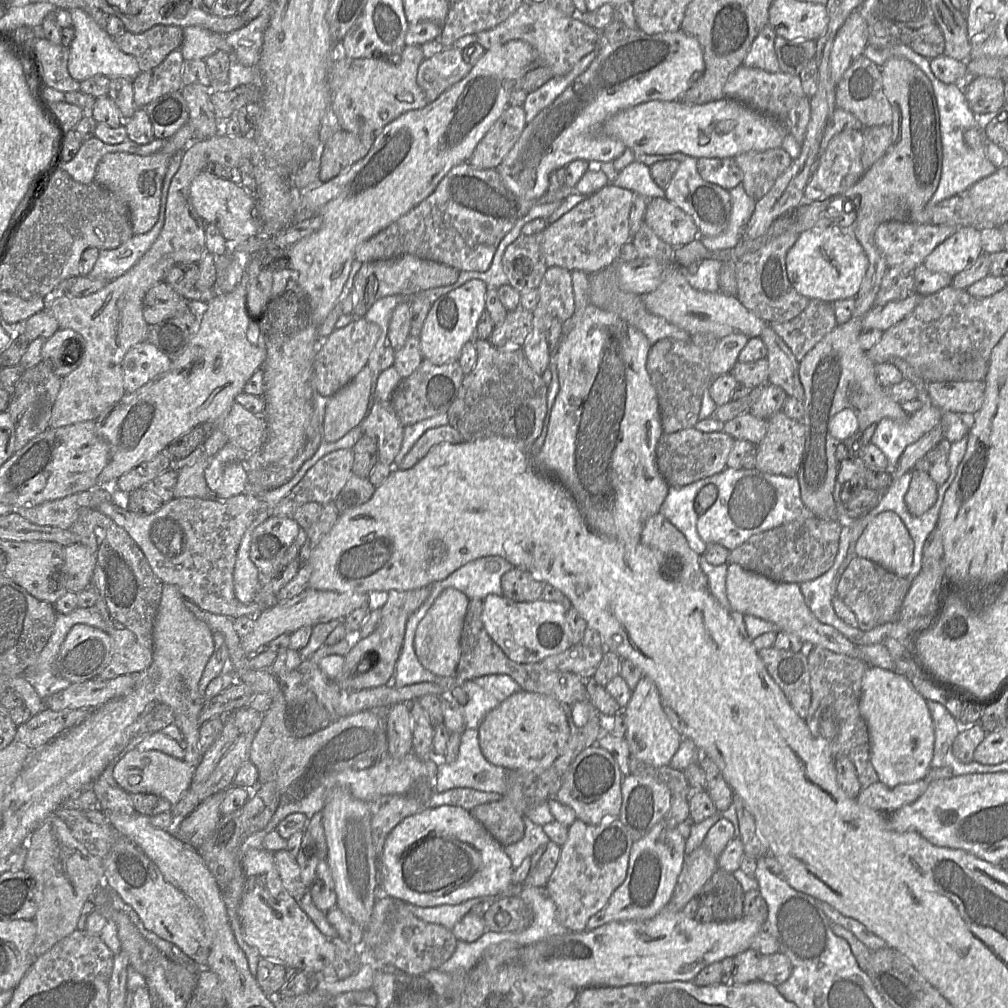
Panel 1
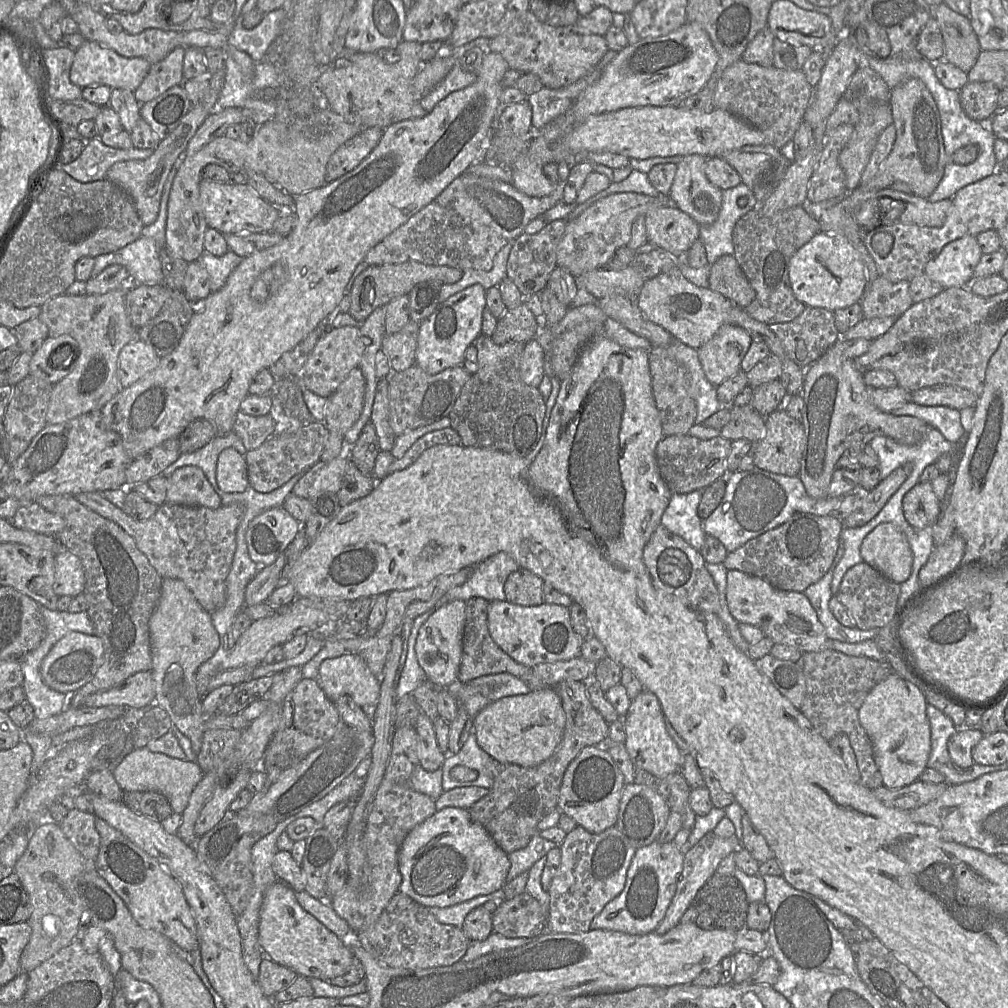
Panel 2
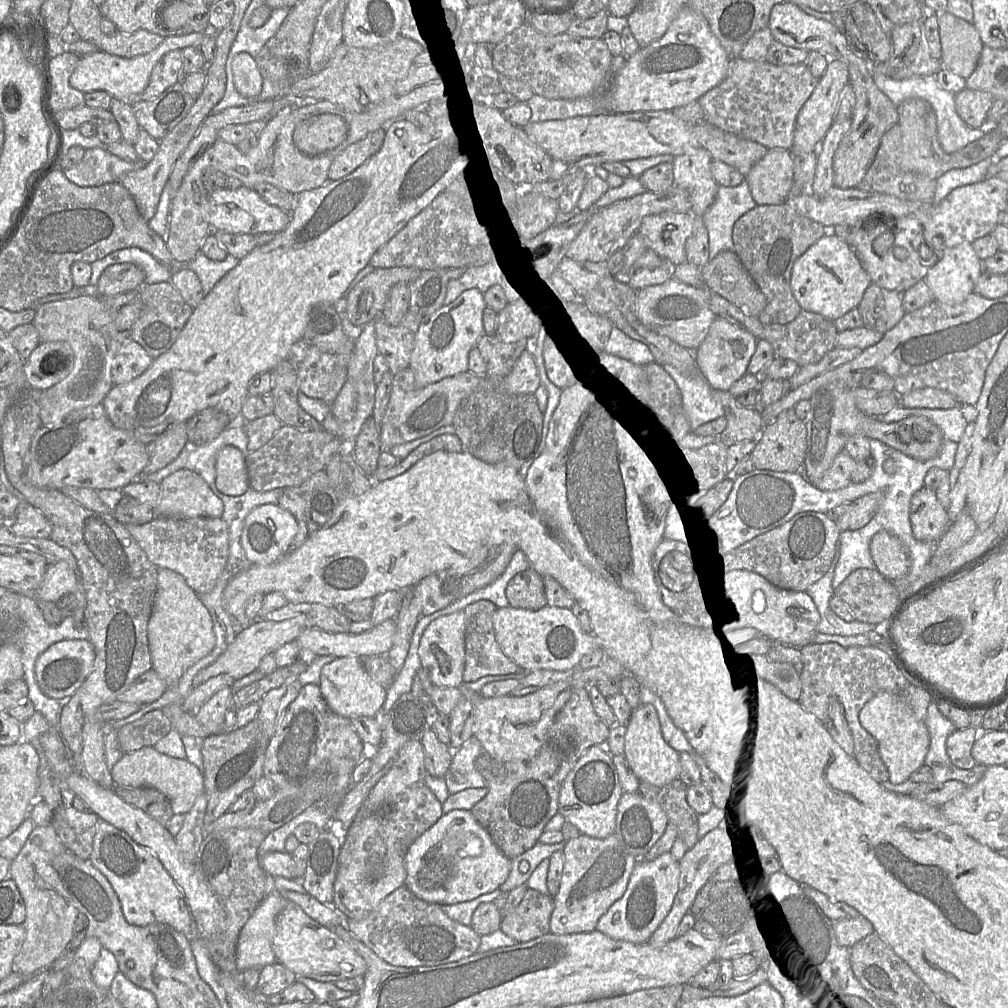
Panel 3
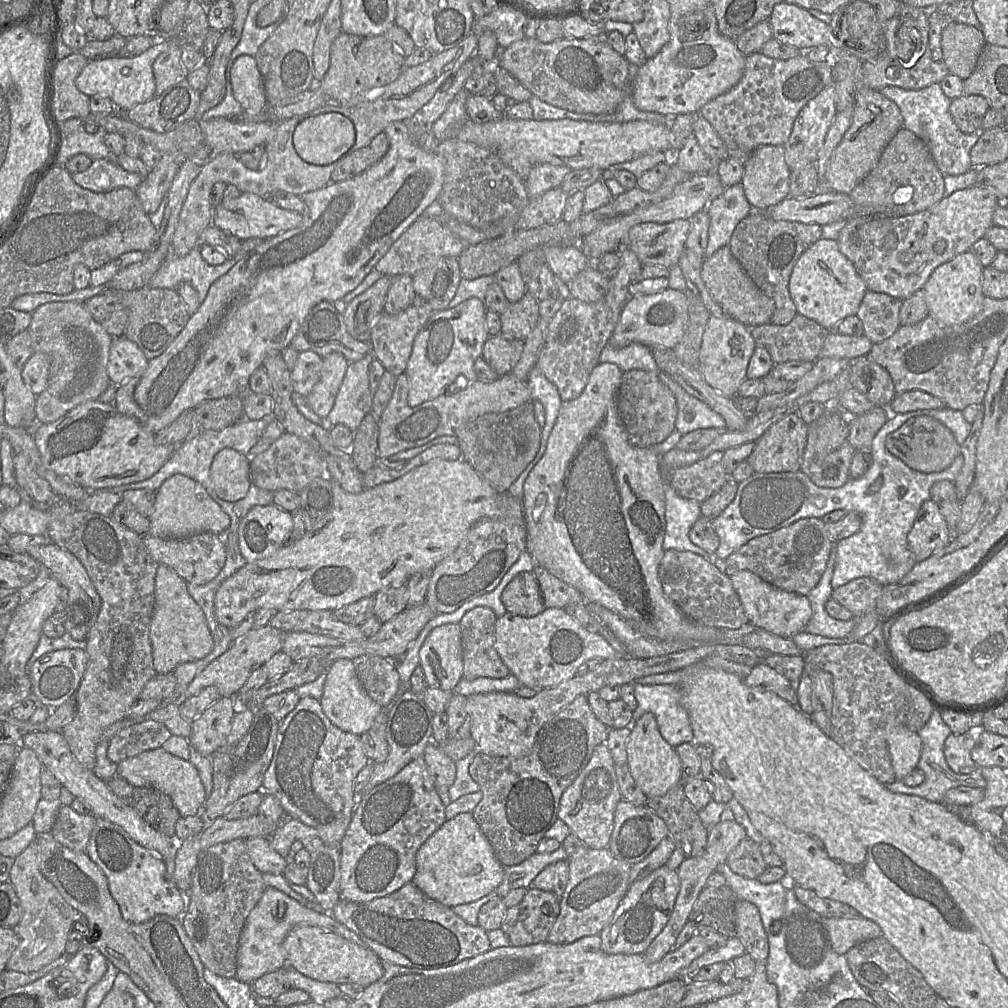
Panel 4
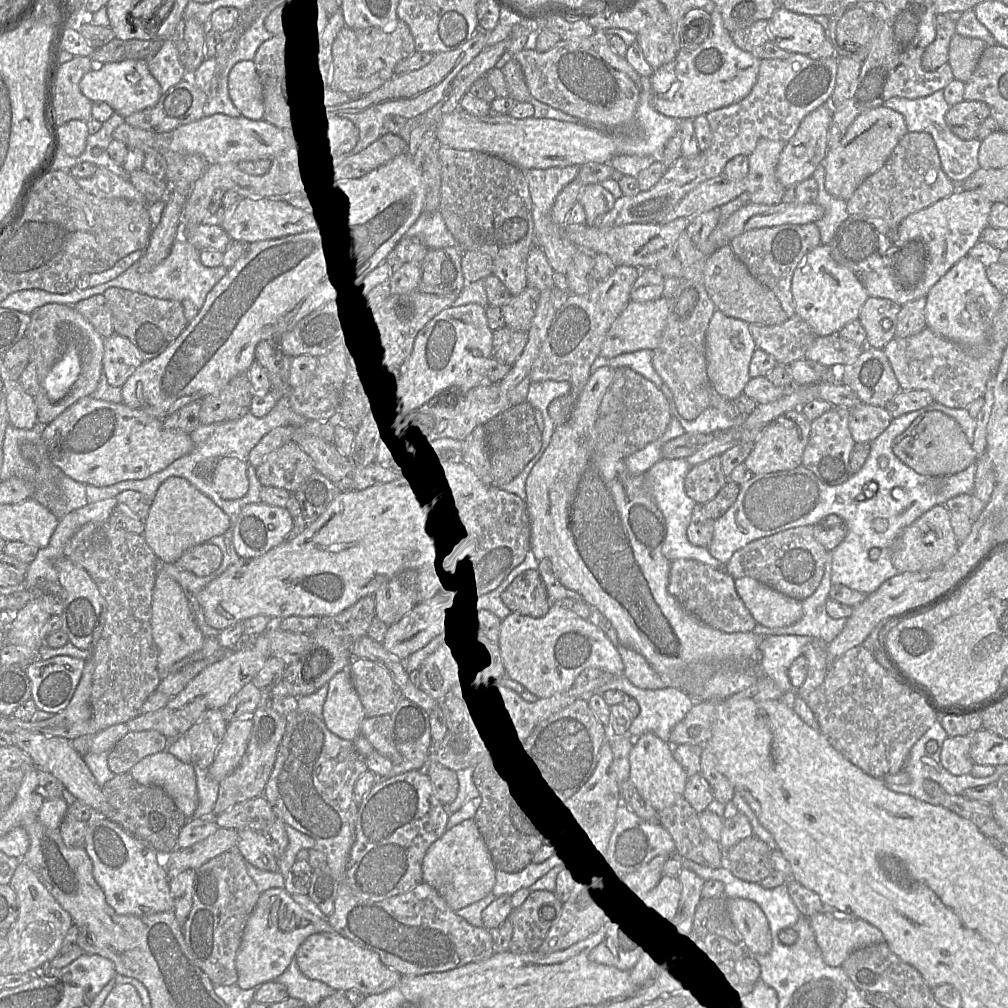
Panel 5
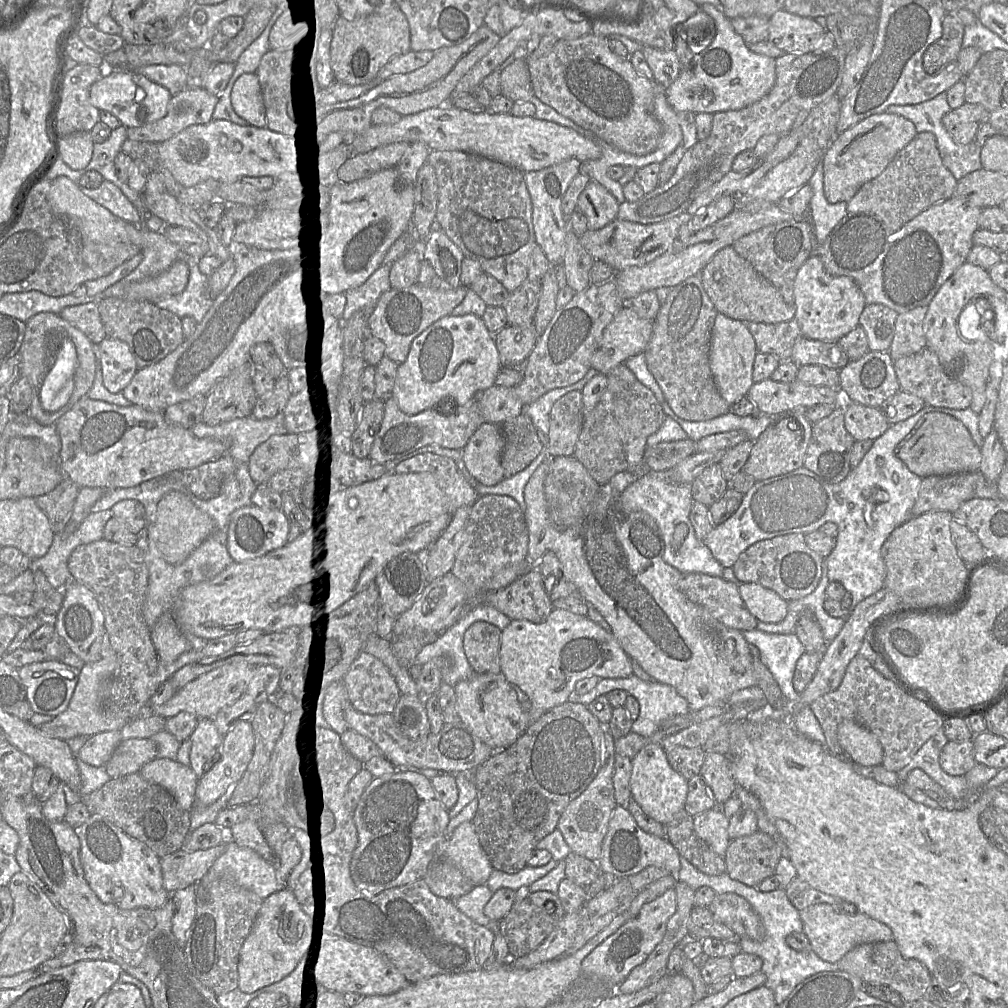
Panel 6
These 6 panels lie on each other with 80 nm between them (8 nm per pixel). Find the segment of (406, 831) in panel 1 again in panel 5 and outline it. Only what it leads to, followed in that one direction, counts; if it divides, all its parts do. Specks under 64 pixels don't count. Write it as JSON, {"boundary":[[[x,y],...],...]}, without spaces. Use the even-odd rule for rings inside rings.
{"boundary":[[[467,819],[431,844],[422,862],[423,882],[434,888],[447,905],[456,911],[477,902],[492,892],[496,868],[474,819]]]}

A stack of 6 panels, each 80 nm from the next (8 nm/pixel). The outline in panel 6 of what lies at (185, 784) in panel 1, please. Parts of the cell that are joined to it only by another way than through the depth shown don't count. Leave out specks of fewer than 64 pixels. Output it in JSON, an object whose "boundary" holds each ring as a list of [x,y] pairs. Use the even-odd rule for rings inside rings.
{"boundary":[[[154,758],[139,771],[150,782],[165,788],[182,809],[190,812],[195,806],[195,792],[198,777],[190,766],[178,760]]]}

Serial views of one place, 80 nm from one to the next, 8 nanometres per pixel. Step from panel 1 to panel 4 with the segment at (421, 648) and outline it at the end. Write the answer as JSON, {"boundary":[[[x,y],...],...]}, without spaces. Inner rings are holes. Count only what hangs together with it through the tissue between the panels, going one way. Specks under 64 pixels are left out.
{"boundary":[[[447,623],[432,629],[419,658],[428,687],[452,691],[464,672],[460,624]]]}

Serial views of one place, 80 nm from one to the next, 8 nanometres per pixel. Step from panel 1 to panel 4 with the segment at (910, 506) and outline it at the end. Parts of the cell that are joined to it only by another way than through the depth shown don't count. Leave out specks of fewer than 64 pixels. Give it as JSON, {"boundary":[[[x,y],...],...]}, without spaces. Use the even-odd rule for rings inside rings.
{"boundary":[[[932,499],[924,501],[917,513],[907,543],[916,562],[930,557],[935,551],[946,546],[952,539],[949,529],[937,504]]]}

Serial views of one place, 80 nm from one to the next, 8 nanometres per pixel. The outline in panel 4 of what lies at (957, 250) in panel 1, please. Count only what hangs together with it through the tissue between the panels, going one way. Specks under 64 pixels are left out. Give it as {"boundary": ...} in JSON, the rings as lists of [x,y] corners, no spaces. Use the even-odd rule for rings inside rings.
{"boundary":[[[971,251],[938,266],[923,287],[929,316],[945,325],[962,324],[975,317],[985,298],[982,291],[983,269]]]}

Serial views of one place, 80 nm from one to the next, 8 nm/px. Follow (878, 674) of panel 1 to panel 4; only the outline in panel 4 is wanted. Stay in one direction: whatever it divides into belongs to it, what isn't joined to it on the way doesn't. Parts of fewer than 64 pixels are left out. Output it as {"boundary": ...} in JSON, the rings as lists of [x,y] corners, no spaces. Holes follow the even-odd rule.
{"boundary":[[[885,723],[883,736],[887,742],[896,780],[903,780],[917,767],[920,760],[923,743],[919,733],[902,724]]]}

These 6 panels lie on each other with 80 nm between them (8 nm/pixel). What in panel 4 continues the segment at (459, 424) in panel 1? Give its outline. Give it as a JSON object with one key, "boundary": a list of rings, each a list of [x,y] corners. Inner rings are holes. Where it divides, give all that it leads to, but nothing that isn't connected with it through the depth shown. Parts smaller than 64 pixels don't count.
{"boundary":[[[504,334],[490,336],[484,346],[483,358],[498,375],[504,376],[512,372],[519,361],[525,341]],[[533,399],[505,412],[487,413],[469,420],[456,433],[462,459],[498,493],[507,492],[536,456],[541,440],[541,427],[534,414]]]}

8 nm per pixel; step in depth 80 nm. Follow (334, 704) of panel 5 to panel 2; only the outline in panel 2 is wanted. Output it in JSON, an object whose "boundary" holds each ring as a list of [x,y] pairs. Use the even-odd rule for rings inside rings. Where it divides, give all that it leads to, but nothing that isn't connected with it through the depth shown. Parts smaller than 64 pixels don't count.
{"boundary":[[[343,654],[323,660],[317,681],[332,702],[347,695],[356,705],[370,712],[378,703],[380,677],[372,674],[359,654]]]}

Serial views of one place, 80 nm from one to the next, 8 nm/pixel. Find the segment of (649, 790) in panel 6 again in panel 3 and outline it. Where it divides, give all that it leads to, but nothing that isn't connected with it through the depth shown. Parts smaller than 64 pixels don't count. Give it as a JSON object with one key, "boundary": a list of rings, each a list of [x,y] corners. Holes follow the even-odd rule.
{"boundary":[[[640,704],[633,709],[626,728],[624,754],[639,781],[663,787],[679,778],[680,753],[664,740],[658,714],[652,704]]]}

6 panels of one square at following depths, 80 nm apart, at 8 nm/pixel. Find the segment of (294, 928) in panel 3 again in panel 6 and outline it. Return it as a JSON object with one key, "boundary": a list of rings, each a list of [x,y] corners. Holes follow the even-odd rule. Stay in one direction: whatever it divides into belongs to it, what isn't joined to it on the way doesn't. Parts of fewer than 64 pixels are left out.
{"boundary":[[[333,934],[317,939],[308,947],[305,965],[308,972],[323,983],[328,993],[356,993],[363,999],[383,998],[395,995],[411,984],[379,952]]]}

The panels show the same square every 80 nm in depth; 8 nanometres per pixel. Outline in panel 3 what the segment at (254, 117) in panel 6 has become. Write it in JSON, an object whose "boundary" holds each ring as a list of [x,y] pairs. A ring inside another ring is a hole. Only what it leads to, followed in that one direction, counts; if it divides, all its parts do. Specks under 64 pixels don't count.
{"boundary":[[[246,52],[238,53],[232,62],[232,73],[237,92],[245,98],[257,100],[263,78],[255,58]]]}

